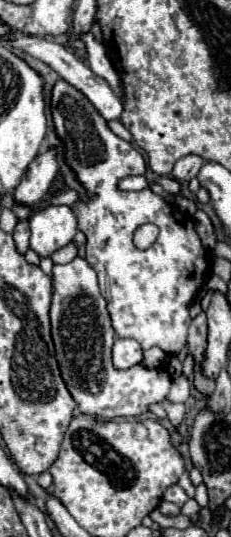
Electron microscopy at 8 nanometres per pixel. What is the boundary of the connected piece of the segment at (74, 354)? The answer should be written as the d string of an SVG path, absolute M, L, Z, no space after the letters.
M75 257L71 263L53 265L53 299L51 299L51 335L55 343L57 363L63 381L77 401L81 411L91 417L141 417L149 411L151 403L161 403L171 387L171 377L165 367L147 369L145 365L133 365L125 371L115 369L111 363L111 347L115 343L115 331L111 327L107 303L99 293L97 275L83 257Z

